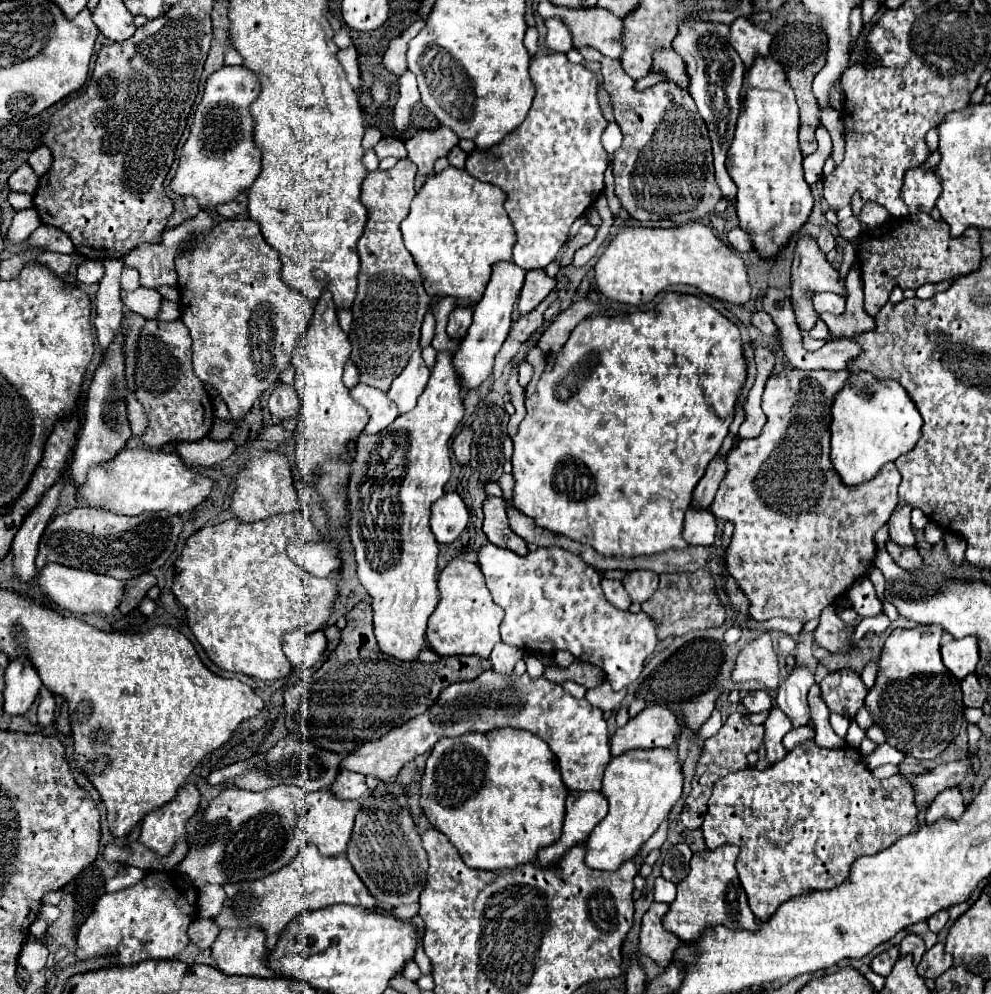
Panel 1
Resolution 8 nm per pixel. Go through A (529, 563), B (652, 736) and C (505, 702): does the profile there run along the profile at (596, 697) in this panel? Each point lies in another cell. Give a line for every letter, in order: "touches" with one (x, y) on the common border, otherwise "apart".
A: touches (612, 687)
B: apart
C: touches (594, 704)

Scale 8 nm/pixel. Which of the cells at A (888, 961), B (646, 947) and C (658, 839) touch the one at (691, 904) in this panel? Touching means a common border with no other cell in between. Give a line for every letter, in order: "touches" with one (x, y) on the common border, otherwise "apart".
A: apart
B: touches (667, 930)
C: apart

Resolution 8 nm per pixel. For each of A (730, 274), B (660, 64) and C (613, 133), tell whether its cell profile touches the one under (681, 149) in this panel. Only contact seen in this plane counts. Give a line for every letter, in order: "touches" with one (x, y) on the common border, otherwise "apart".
A: touches (691, 221)
B: touches (677, 86)
C: touches (621, 142)

